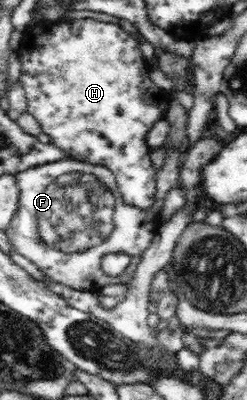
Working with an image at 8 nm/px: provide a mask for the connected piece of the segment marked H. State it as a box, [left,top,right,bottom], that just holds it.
[19,18,172,209]

